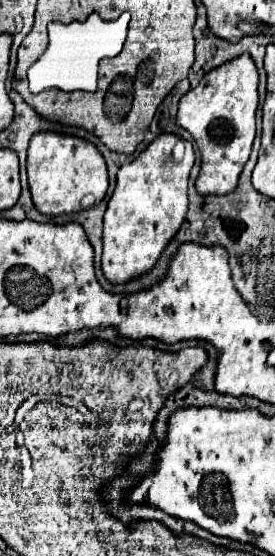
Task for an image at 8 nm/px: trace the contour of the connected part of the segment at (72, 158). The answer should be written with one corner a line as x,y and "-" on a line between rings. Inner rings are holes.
37,132
31,136
27,152
27,176
33,204
41,214
47,216
79,212
81,198
85,194
93,194
95,202
101,202
109,186
107,166
97,146
85,138
59,132

